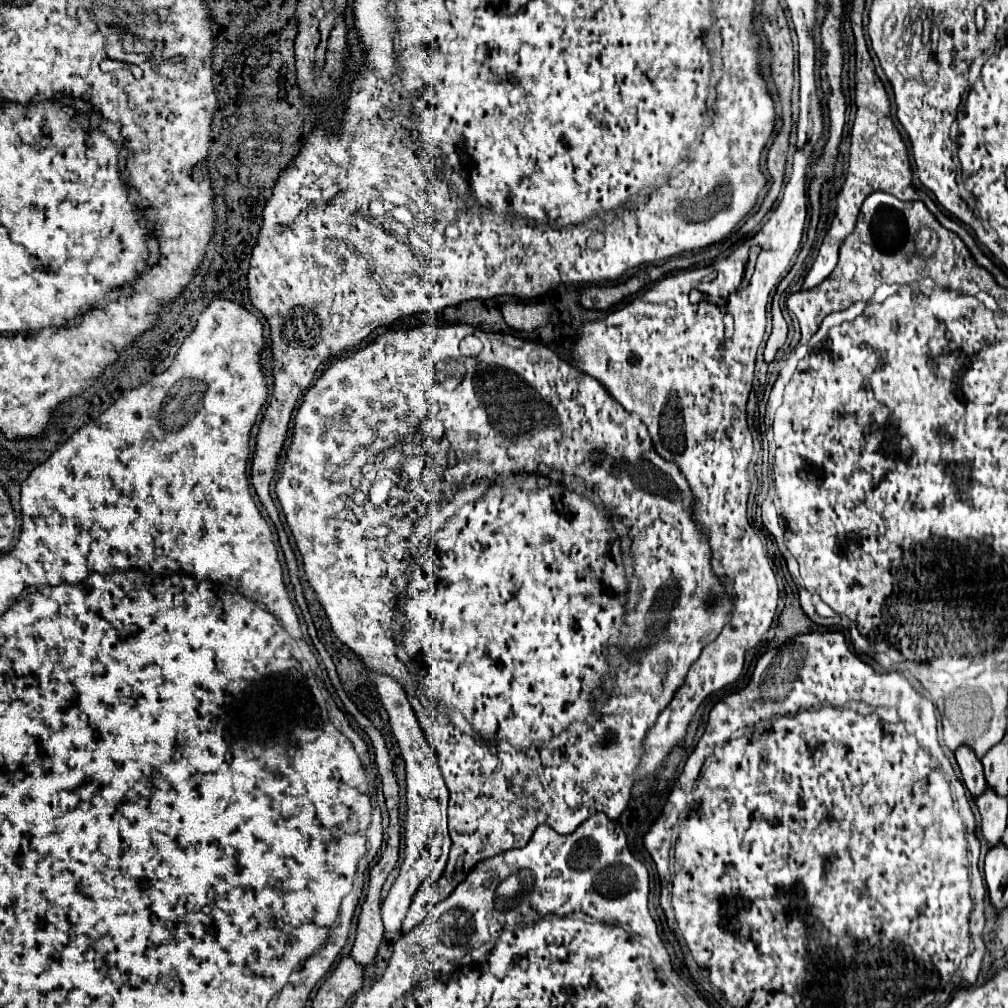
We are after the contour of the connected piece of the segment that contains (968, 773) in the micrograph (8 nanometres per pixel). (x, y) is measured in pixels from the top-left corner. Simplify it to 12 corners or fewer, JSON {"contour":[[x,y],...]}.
{"contour":[[956,749],[962,781],[976,801],[986,791],[984,771],[976,755]]}

